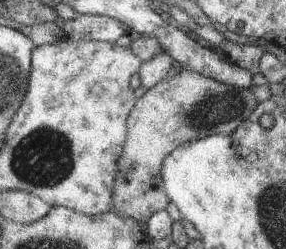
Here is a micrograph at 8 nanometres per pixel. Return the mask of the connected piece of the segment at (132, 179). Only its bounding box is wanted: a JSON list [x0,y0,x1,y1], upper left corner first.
[113,68,259,223]

